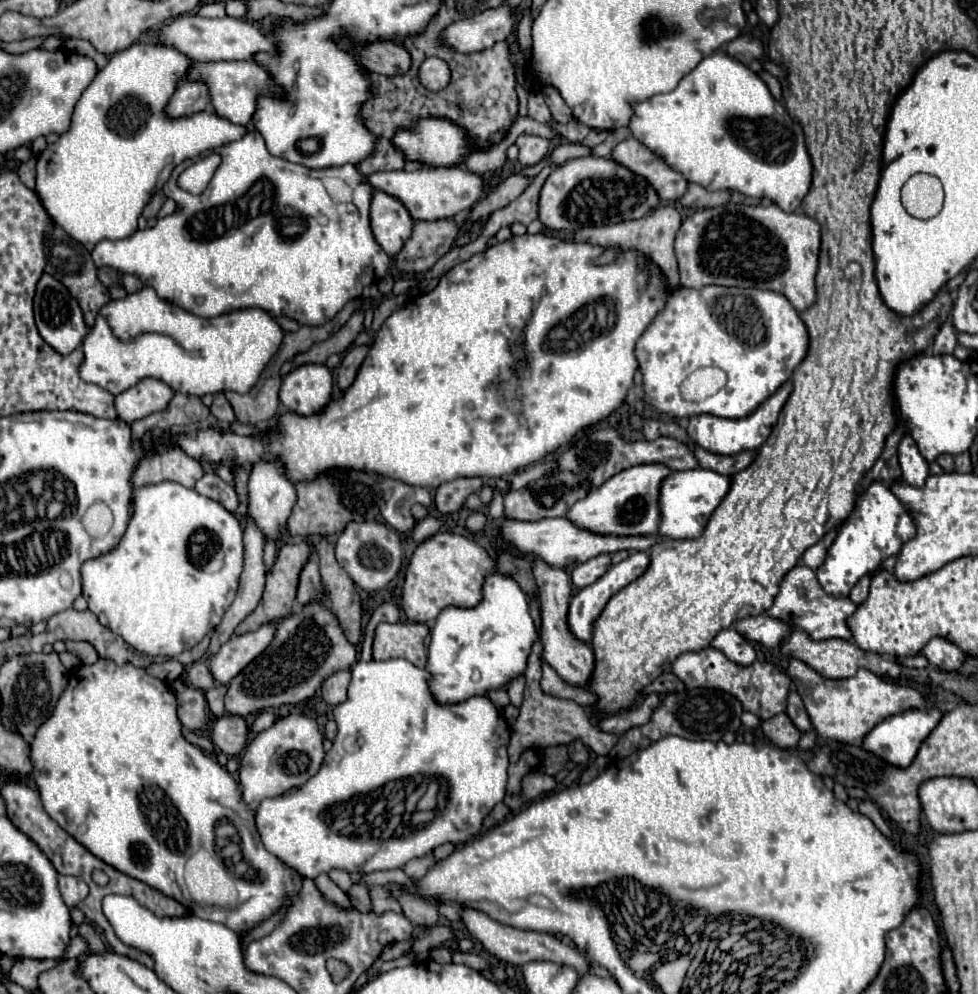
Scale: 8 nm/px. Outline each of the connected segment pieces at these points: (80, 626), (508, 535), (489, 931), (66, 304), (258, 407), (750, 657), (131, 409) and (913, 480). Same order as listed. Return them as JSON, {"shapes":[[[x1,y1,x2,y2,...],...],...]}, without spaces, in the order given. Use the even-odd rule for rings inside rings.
{"shapes":[[[68,608,68,610,64,610,64,612,58,612,56,616,52,616,52,618,48,620,48,626,46,626,46,630,44,630,42,634,30,636,30,642,32,642,32,650,30,650,30,652,42,652,42,646,44,646,46,642,50,642,50,644,56,642,56,640,64,640,64,642,66,642,66,638,78,638,78,640,90,642,90,644,98,650,98,656,100,656,100,658,114,660,116,664,126,664,126,660,132,660,132,662,134,662,134,658,142,658,140,654,134,654,134,648,128,648,128,650,126,650,126,642,124,642,120,636,112,636,112,632,110,632,106,626,102,626,102,624,98,622,98,618,96,618,90,610,78,612,78,610,72,610,72,608]],[[544,518,538,522,518,522,518,520,506,520,500,528,500,540,506,540,512,544,514,550,522,554,534,554,542,558,544,562,568,568,576,566,578,562,586,562,586,558,594,558,594,554,612,554,618,550,650,550,658,540,660,534,644,534,644,536,616,536,616,534,596,534,590,530,584,530,576,526,568,518]],[[464,906,460,910,460,918,464,922,464,926,468,928,468,932,482,942,482,946,494,954,496,958,512,964,512,966,522,966,526,962,532,962,532,960,550,960,550,962,558,962,558,964,568,964,568,966,574,966,578,972,582,970,588,970,588,962,586,958,576,952,574,948,570,946,564,946,556,936,552,934,546,934,546,932,534,932,534,930,520,930,520,928,514,928,514,926,506,926,506,924,500,924,496,922,494,918,490,918,486,912,480,912,480,910,474,910,474,908,468,908]],[[44,274,38,282,36,296,34,296,34,318,40,336,60,354,70,354,74,348,82,344,82,338,88,332,88,326,84,324,84,314,76,302,76,298,50,274]],[[284,348,280,350,280,356,274,356,272,362,264,368,258,384,248,392,248,394,236,394,228,392,226,398,232,404,236,418,242,424,258,424,268,418,272,418,278,408,278,388,280,388,280,366,286,360,286,354,282,354]],[[734,628,720,630,716,634,712,646,718,646,718,650,722,650,732,662,742,662,744,666,754,662,754,658,756,658,750,642,742,634,738,634]],[[144,378,130,390,116,396,116,412,122,420,132,424,144,416,160,412,172,400,176,392,162,380]],[[910,436,902,438,898,446,898,458,900,458,900,468,902,468,902,480,914,488,924,486,926,478,930,476,928,462,924,460,916,442]]]}

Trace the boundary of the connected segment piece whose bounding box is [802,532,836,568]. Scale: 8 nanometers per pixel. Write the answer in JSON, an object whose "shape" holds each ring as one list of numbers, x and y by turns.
{"shape":[[828,532,828,534,822,538,822,542,810,546,810,548,804,552,804,558,802,558,802,560,804,560,804,564,806,564,808,568,818,568,818,566,822,564,828,546,830,546,830,542,834,540,834,534,836,534,836,532]]}

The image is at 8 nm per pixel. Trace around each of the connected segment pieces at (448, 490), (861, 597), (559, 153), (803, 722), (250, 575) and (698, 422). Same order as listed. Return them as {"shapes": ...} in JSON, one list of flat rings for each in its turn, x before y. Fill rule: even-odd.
{"shapes":[[[456,478,456,480,450,480,442,486,438,486,436,496,434,496,434,504,442,514,458,512,464,506,468,494,478,492,480,488,482,488,482,478]],[[879,569,876,570,874,573,868,574,868,575,864,576,863,578,861,578,858,581,858,584,856,584,856,586,854,586,854,588,852,588,849,597,856,605,863,603,866,600,868,593,869,593,871,578,877,571,879,571]],[[568,142,568,144,556,146,548,158,552,160,552,166,558,168,558,166,566,164,572,158,580,158,580,156,588,156,588,154,592,154,592,148,588,148,584,144,572,144,572,142]],[[792,688,788,692,788,700,786,700,786,714,792,718,792,722,802,730,806,732,810,728,810,718,806,714,806,708,804,708,804,702,800,698,800,694]],[[248,522,244,528,244,546,246,546,246,566,240,578,240,590,236,594,236,600,226,610,220,626,214,630,214,636,210,640,208,654,214,656,222,644,226,644,234,632,234,628,258,606,264,590,264,562,262,562,262,550,264,550,264,538,260,530]],[[788,380,786,384,782,384,764,404,758,406,756,412,752,412,750,416,746,418,740,418,740,420,728,420,728,418,718,418,718,416,712,416,712,414,698,414,698,416,690,416,688,420,688,438,702,446,704,450,708,452,716,452,716,454,738,454,742,450,758,450,770,436,772,428,776,426,778,422,778,416,788,400,792,392,792,382]]]}

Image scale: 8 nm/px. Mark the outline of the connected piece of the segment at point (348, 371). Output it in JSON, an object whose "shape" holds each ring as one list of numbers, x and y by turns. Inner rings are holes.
{"shape":[[362,344,362,346,352,346,352,348,344,354,344,358,342,358,340,366,336,368,336,374,338,374,338,386,340,386,340,390,346,390,346,388,354,382,356,372,358,372,358,368,360,368,362,360,366,358,366,354,368,354,368,344]]}

